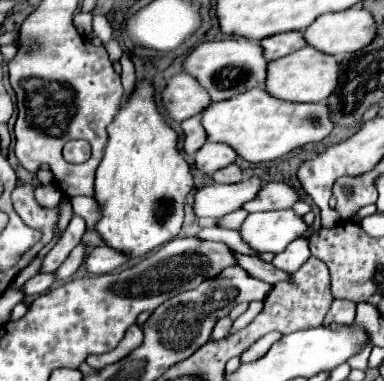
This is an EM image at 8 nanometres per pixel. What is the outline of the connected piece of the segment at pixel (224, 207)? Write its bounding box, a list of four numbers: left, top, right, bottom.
[194,177,262,217]

